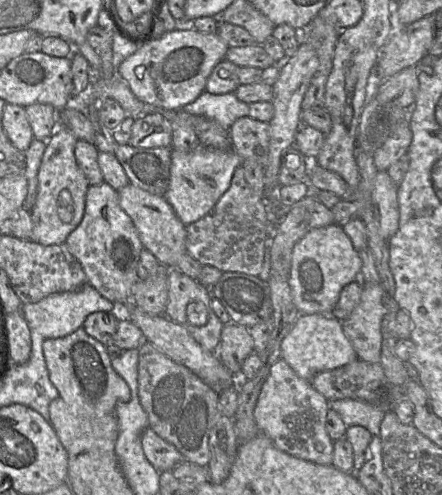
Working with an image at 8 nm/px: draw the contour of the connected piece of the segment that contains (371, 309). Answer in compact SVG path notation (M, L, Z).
M362 281L362 293L358 304L341 322L343 333L358 359L369 363L380 362L381 323L384 314L381 284Z

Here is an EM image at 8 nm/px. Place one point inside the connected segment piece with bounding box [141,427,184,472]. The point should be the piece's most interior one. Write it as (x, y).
(164, 456)

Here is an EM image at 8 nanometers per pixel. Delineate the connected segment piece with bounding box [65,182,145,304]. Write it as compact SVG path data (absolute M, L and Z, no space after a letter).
M105 182L88 187L83 218L76 229L68 235L65 245L82 266L89 285L114 304L130 304L132 287L140 280L137 269L140 254L145 248L130 217L120 206L118 191Z

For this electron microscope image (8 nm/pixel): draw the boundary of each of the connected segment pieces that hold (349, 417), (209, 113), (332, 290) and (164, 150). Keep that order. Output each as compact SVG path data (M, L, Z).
M342 399L329 402L330 409L338 413L344 424L350 426L362 426L372 436L380 434L380 425L385 412L367 402L354 399Z
M203 91L182 109L193 115L212 119L225 129L229 129L237 119L249 113L249 105L240 101L234 92L218 95Z
M339 224L309 229L295 244L289 273L289 287L299 314L331 315L341 290L360 276L361 259Z
M117 145L114 155L131 184L154 195L164 196L170 179L170 147L137 148Z

